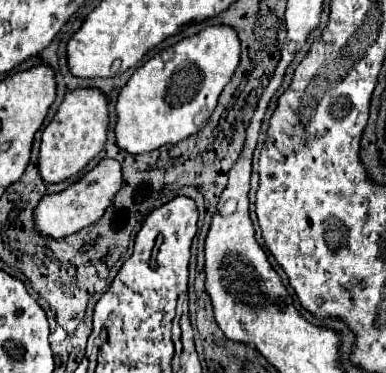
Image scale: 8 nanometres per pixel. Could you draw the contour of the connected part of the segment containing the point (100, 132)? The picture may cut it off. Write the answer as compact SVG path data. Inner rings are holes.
M93 88L67 92L55 116L41 134L41 150L39 150L41 180L45 184L59 184L79 174L87 166L87 162L103 150L107 140L107 124L109 124L109 110L105 94Z

